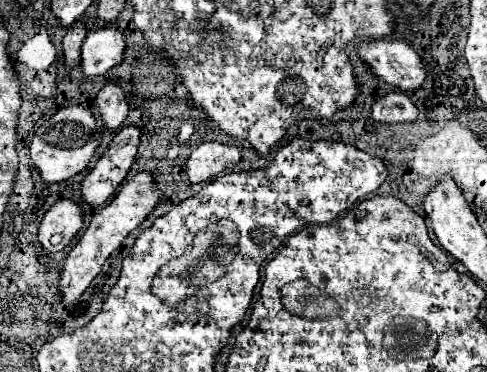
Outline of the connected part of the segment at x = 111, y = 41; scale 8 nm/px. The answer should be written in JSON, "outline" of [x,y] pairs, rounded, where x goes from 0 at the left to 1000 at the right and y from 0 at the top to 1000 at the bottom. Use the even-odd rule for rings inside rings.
{"outline":[[[218,65],[214,75],[185,86],[168,118],[164,183],[172,204],[193,210],[246,172],[255,124],[255,91],[238,75],[238,65]]]}

